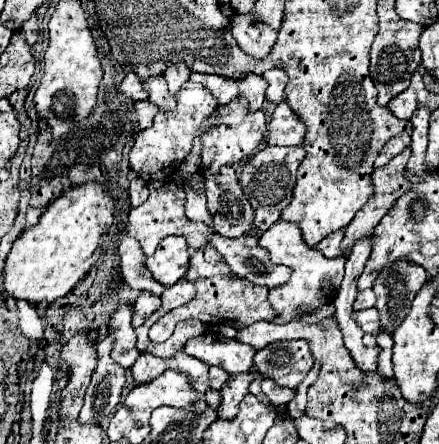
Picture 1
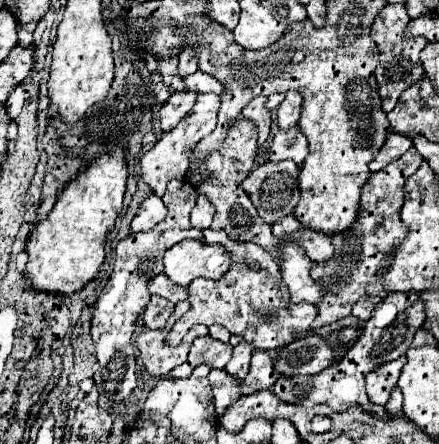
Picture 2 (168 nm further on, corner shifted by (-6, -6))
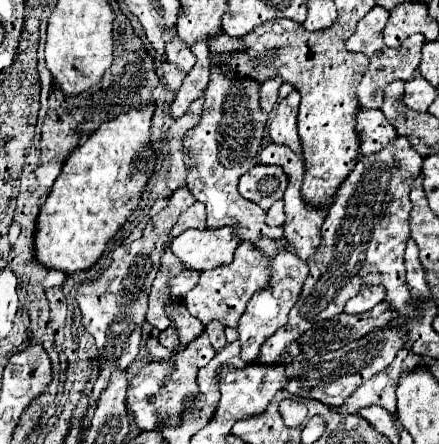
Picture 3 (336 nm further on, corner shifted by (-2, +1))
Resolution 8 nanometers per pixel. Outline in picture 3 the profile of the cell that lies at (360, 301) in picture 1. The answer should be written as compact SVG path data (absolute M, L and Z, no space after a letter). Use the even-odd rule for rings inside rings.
M364 286L354 298L350 298L346 302L344 312L346 314L362 314L370 308L374 308L376 304L380 304L384 300L384 288L380 286Z

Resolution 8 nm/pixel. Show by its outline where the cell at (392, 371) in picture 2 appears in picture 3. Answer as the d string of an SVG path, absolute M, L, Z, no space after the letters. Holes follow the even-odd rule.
M402 348L396 354L396 360L382 372L378 372L376 376L372 376L368 382L364 382L348 400L346 406L336 408L342 414L358 414L358 408L370 406L370 404L378 404L382 408L386 408L388 412L396 410L396 386L398 386L398 376L404 370L416 368L418 364L422 364L422 356L414 354L414 352L406 352L406 348Z

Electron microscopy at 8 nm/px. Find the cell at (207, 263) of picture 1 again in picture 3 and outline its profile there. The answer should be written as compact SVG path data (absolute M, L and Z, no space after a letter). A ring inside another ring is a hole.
M240 242L232 264L220 266L212 272L202 272L198 286L184 296L184 304L188 306L188 312L194 318L198 318L202 324L208 324L210 320L220 320L224 326L236 328L252 292L266 288L270 278L270 268L272 268L272 260L266 254L262 254L250 242Z

